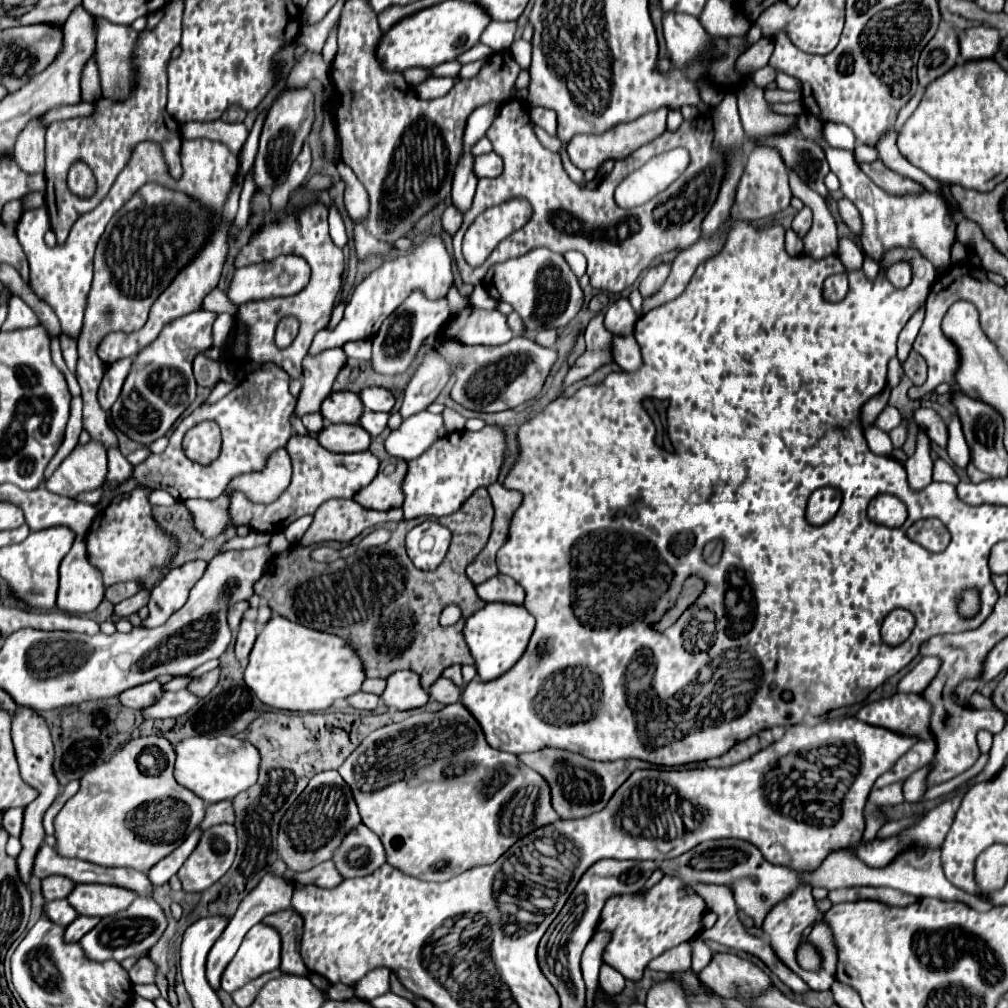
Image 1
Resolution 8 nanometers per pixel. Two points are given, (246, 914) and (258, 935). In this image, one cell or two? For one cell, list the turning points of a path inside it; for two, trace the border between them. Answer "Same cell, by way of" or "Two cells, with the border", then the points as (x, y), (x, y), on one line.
Two cells, with the border (220, 989), (224, 970), (233, 960), (245, 935), (253, 925), (262, 922)

